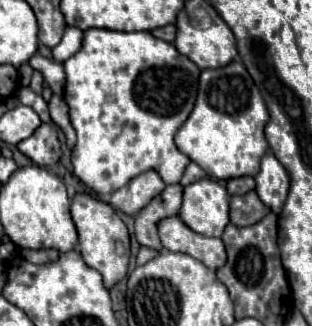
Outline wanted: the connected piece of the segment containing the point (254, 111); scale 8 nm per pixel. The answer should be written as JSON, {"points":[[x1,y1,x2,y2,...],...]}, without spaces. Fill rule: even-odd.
{"points":[[232,61,218,69,204,69,200,73,198,97,190,117,176,133,176,147,198,163,212,179,254,177,260,169,260,159,268,151,264,125,268,121,266,103,246,67]]}

